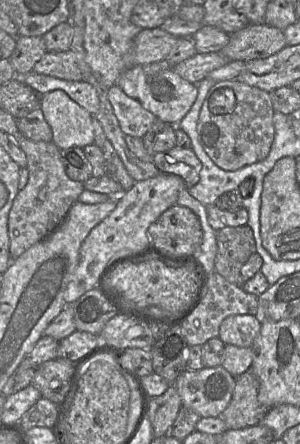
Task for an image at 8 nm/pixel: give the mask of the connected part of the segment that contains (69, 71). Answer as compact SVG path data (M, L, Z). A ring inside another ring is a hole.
M70 49L64 52L47 51L42 58L35 63L32 71L61 80L82 80L81 72Z

